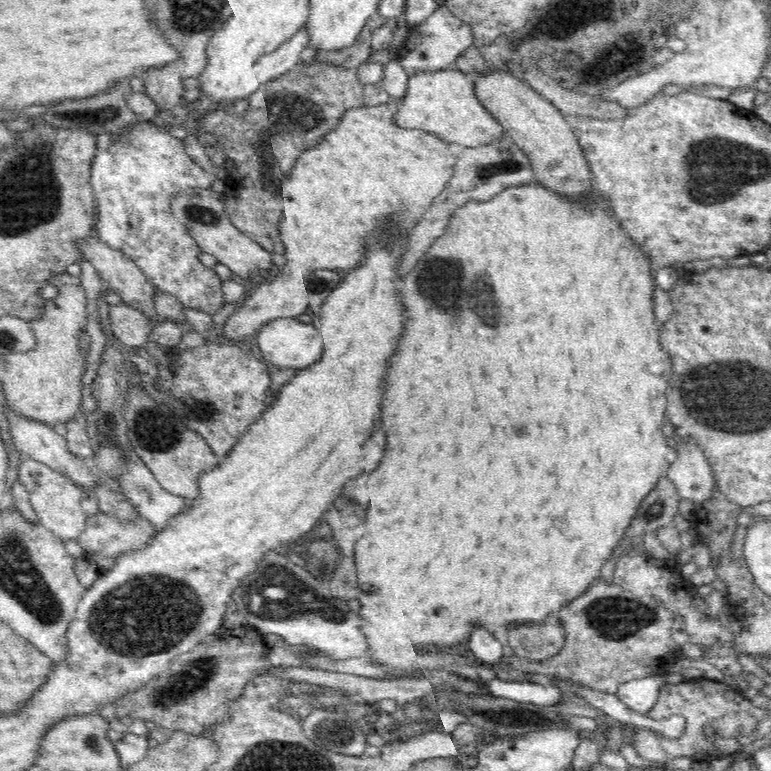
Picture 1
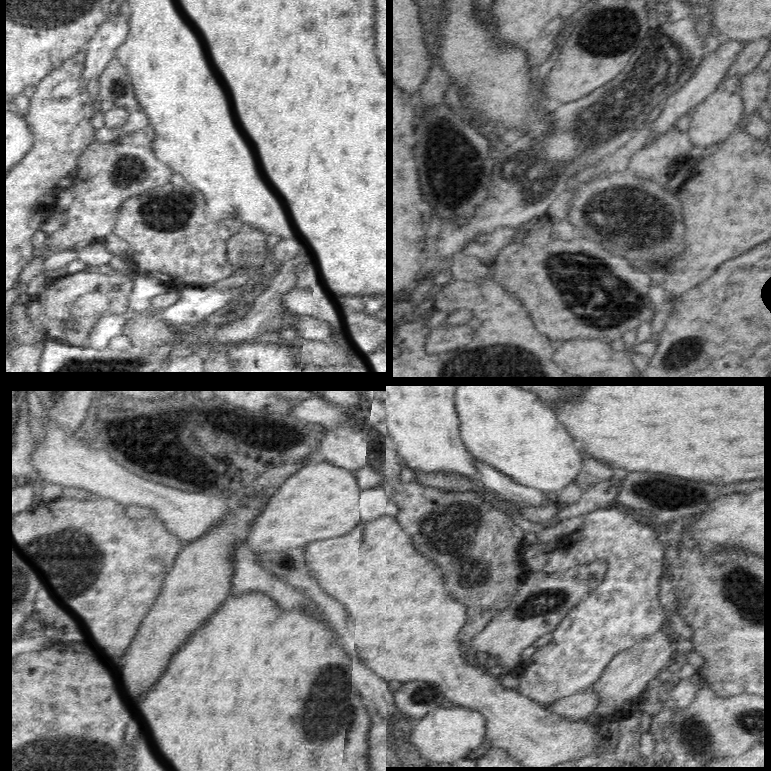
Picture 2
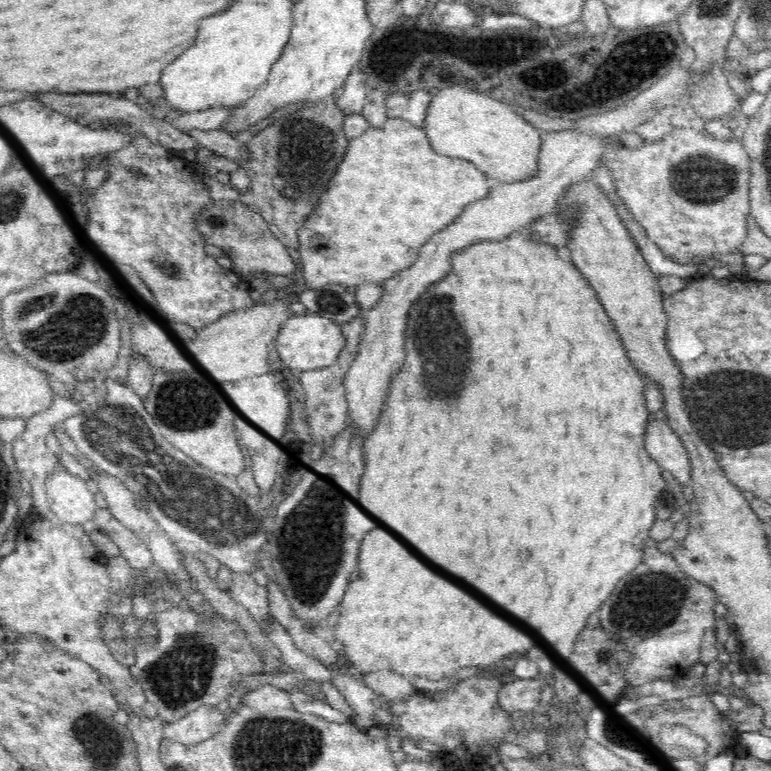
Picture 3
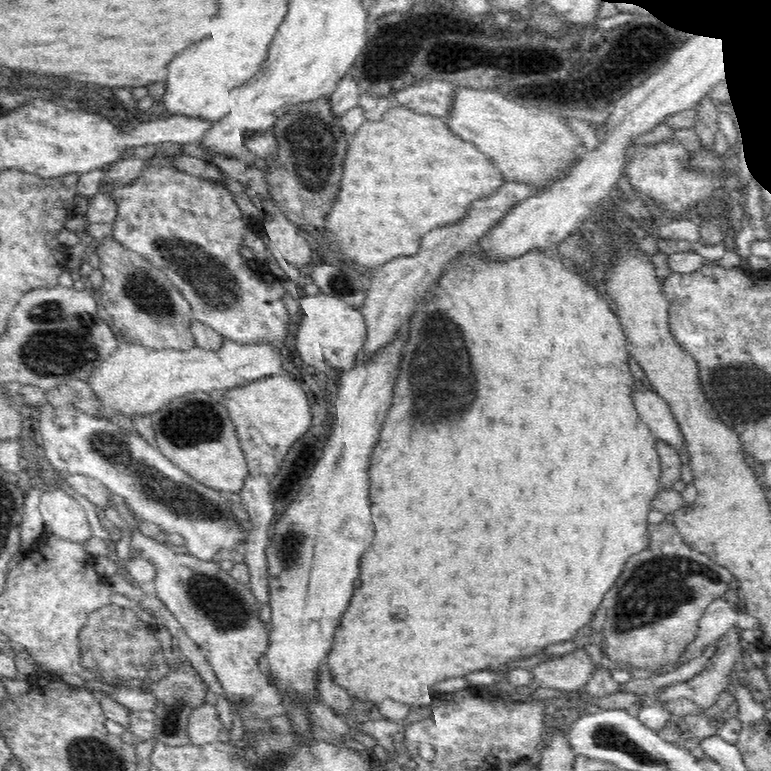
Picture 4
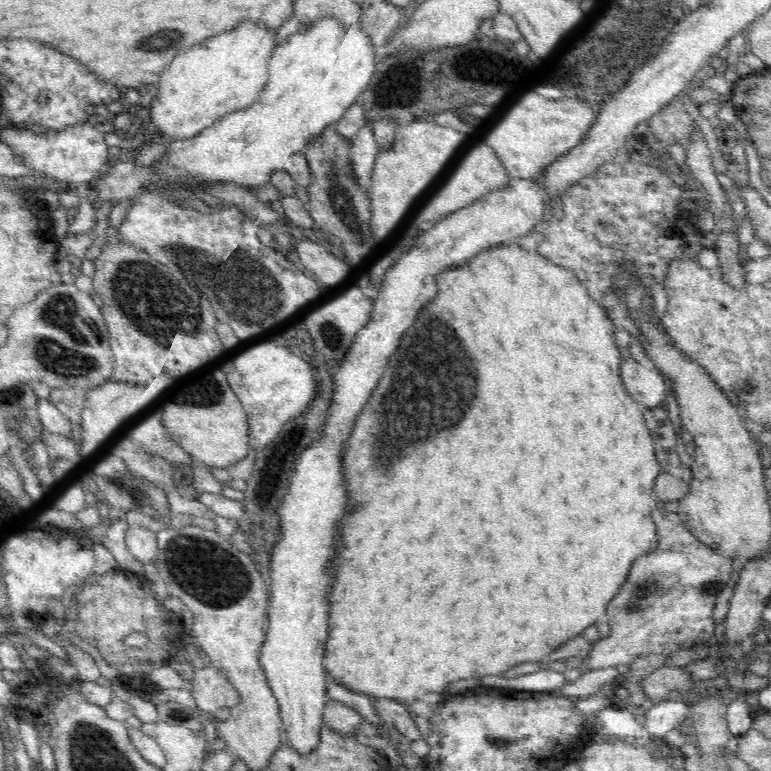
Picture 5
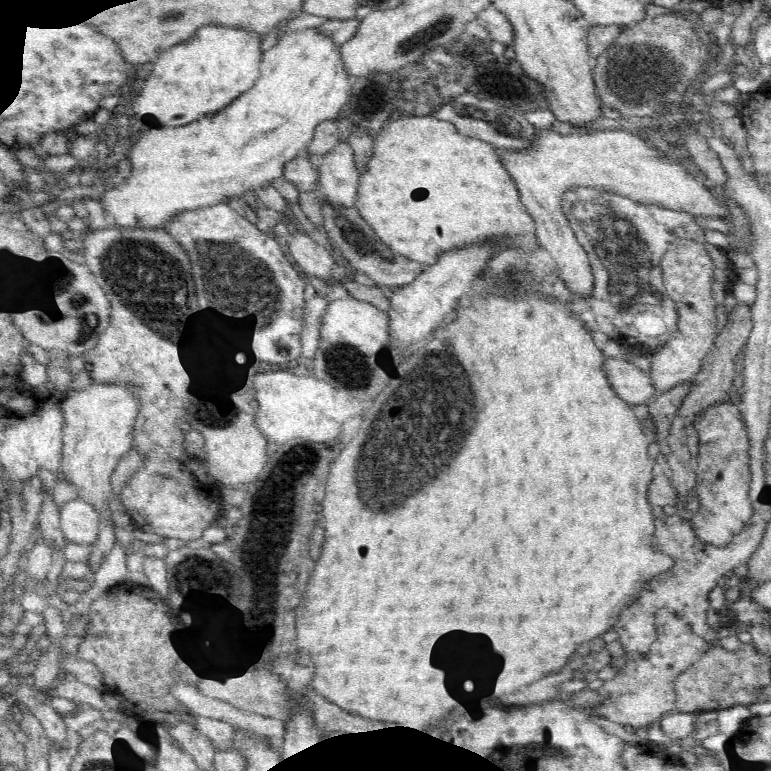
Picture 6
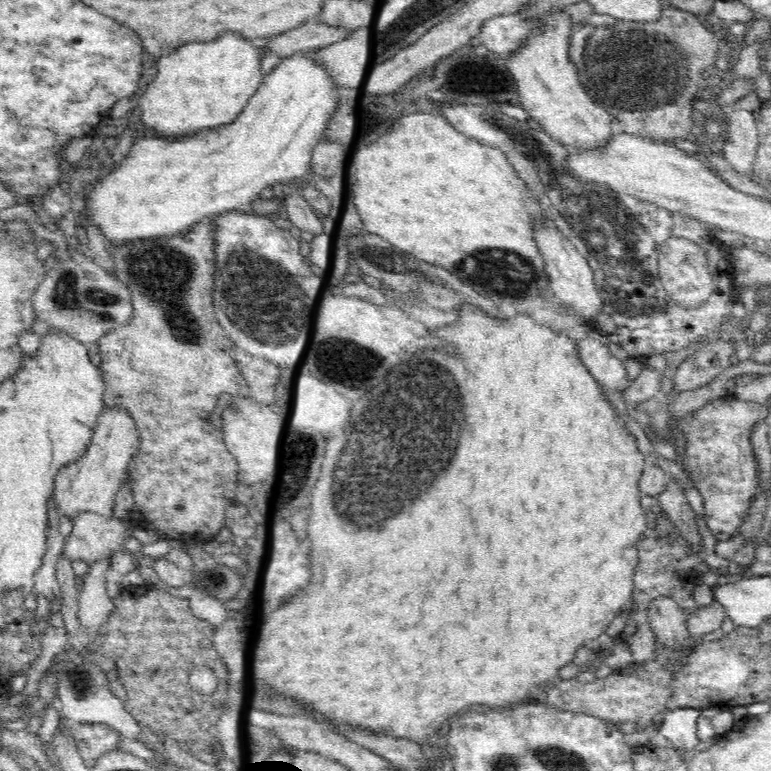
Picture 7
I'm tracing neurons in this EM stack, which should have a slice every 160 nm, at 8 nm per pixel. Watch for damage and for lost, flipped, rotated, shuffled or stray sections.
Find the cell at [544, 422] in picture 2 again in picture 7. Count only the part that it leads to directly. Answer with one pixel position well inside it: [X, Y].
[204, 84]

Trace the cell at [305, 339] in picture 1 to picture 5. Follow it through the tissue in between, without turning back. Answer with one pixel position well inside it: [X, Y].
[333, 311]

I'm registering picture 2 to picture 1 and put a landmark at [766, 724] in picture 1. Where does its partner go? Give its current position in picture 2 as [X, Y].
[12, 321]

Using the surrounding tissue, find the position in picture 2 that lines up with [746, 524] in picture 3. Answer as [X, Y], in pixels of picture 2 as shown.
[33, 101]

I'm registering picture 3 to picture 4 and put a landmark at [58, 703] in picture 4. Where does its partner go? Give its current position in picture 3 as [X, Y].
[61, 689]

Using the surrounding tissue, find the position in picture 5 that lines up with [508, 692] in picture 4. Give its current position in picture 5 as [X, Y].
[512, 687]

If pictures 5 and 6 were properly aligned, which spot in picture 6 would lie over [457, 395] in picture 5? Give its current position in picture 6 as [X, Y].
[461, 413]

